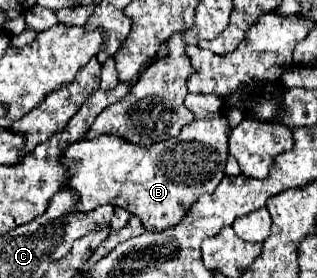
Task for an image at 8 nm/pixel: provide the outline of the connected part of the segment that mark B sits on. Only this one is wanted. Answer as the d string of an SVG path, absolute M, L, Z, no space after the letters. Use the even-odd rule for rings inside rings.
M224 112L206 114L202 118L194 118L176 138L152 144L150 148L138 148L138 144L130 144L128 140L118 140L118 136L98 136L94 140L78 140L66 148L64 164L70 168L68 188L80 194L78 210L88 212L102 204L116 204L126 208L130 214L136 214L146 230L166 230L182 220L186 210L198 200L198 196L206 192L214 192L220 180L224 178L226 154L228 154L228 136L230 124Z

